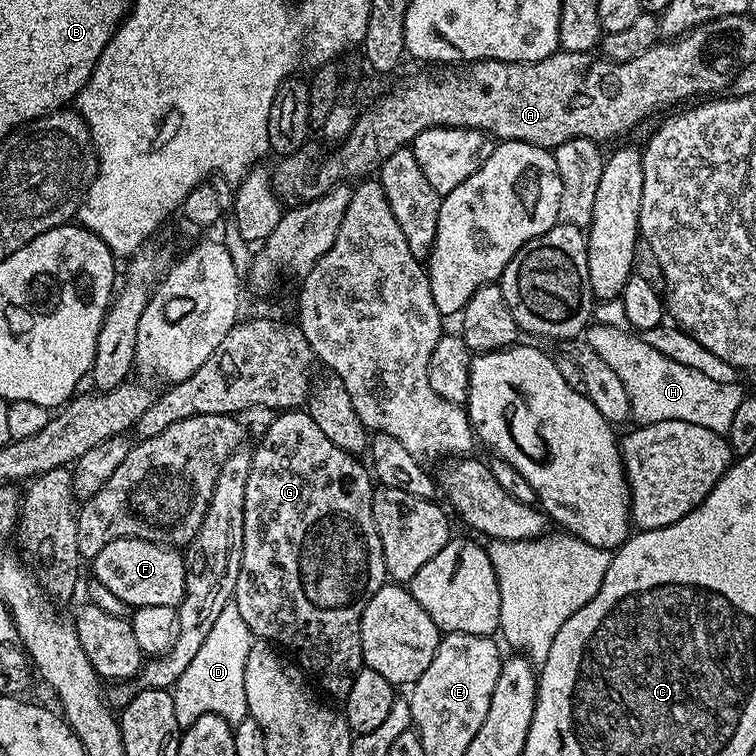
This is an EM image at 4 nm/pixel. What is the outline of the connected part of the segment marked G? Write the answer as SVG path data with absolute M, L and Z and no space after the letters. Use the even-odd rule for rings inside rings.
M284 410L273 420L272 424L262 432L260 445L252 452L250 474L246 478L246 506L244 507L244 545L242 546L242 566L236 583L234 603L238 612L253 637L267 640L281 649L289 648L296 655L296 660L329 692L332 696L343 698L350 694L350 686L354 686L354 678L364 667L362 658L362 638L360 623L362 610L366 610L366 602L374 598L374 594L386 583L382 542L374 526L374 510L372 509L372 493L374 480L369 469L359 464L357 457L351 452L344 452L322 430L318 430L318 422L304 410Z

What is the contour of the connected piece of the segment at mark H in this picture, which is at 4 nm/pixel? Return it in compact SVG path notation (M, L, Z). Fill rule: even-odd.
M589 323L586 329L586 342L606 363L610 370L618 374L622 386L626 386L626 394L630 394L631 419L637 425L654 422L694 422L698 426L706 426L706 430L726 434L730 430L730 422L738 406L742 406L746 395L739 383L714 382L707 374L702 374L690 366L682 366L682 362L674 362L666 354L654 350L643 335L629 330L627 327L606 326Z

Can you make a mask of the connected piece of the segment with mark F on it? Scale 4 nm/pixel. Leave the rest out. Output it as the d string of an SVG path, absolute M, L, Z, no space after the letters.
M127 536L118 538L102 550L90 561L91 575L106 590L111 590L122 598L133 609L144 606L170 606L176 608L184 597L186 586L186 566L184 557L175 547L167 544L155 544L142 538Z

